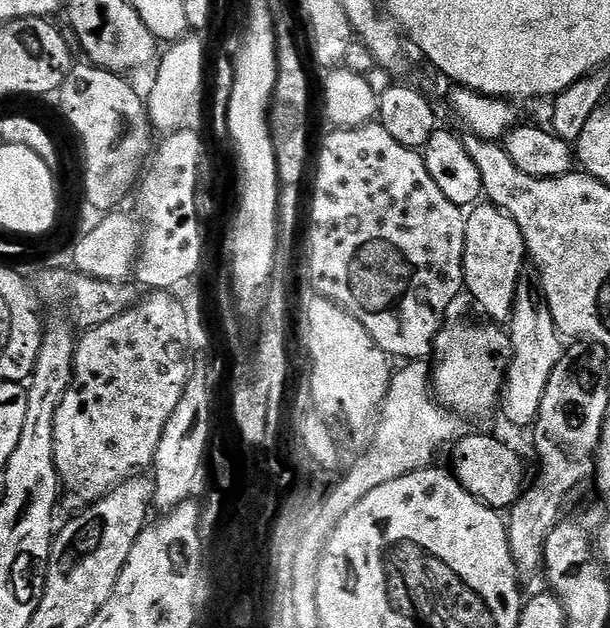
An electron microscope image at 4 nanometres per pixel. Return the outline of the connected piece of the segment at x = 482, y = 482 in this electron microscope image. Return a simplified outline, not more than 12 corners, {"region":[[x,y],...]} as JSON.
{"region":[[466,434],[450,448],[455,480],[503,513],[525,490],[507,443]]}

